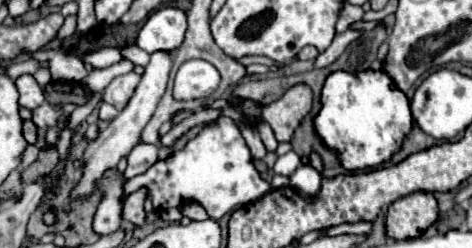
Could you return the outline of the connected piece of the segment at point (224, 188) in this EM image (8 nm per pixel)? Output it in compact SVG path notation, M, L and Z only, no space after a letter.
M220 116L214 124L202 128L180 152L174 152L168 160L158 160L144 174L128 180L124 184L124 198L142 186L148 188L148 196L156 212L166 208L182 208L188 202L200 202L212 220L220 220L234 206L250 204L270 190L270 184L262 180L254 168L242 130L232 118L226 116Z

